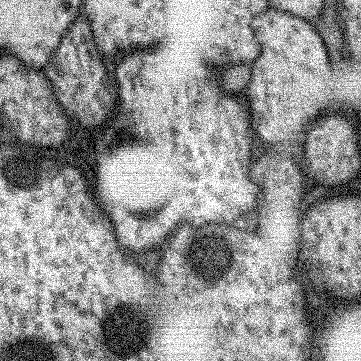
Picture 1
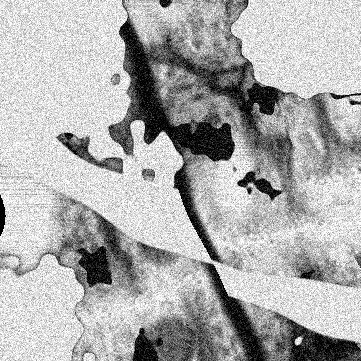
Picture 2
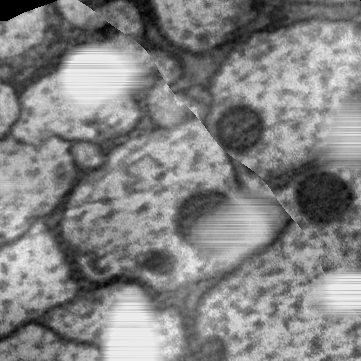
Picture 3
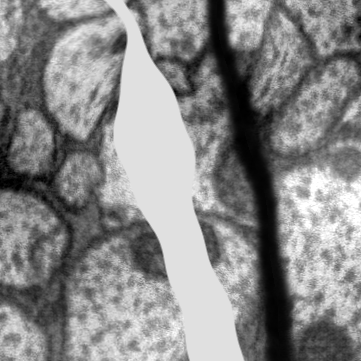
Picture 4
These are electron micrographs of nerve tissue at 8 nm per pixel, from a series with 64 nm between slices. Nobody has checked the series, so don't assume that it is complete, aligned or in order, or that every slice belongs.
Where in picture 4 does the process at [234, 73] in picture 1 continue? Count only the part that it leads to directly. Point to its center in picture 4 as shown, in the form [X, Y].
[172, 74]

